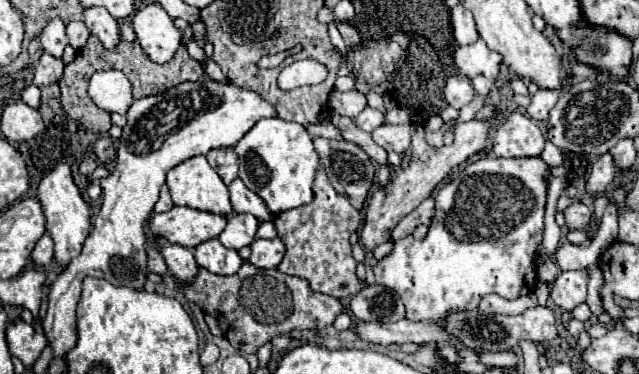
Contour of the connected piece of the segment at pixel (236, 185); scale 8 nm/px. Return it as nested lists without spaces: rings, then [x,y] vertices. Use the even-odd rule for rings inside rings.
[[[234,179],[228,185],[228,191],[236,213],[252,213],[258,221],[272,221],[274,215],[270,213],[266,203],[256,193],[252,193],[240,179]]]

